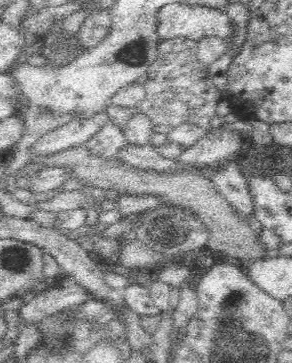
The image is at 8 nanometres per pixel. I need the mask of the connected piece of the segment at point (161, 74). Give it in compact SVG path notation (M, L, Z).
M184 37L166 39L158 45L157 59L149 68L149 78L144 83L146 97L136 108L151 119L153 133L167 136L172 129L187 122L213 131L209 130L209 121L216 115L221 92L211 82L209 69L197 60L197 52L197 42Z

